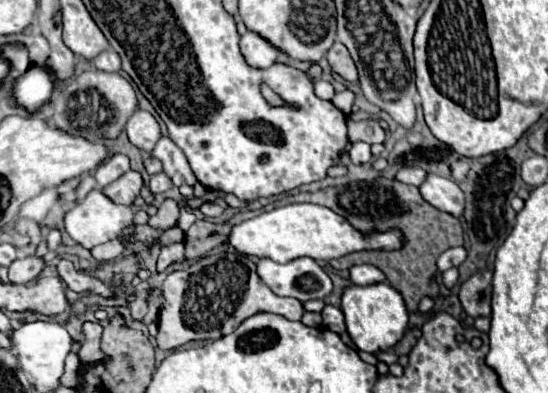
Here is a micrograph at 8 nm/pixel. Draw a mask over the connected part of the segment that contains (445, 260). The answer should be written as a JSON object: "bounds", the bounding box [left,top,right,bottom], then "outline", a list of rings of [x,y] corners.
{"bounds":[437,248,467,272],"outline":[[[449,248],[449,250],[445,250],[445,252],[439,256],[439,260],[437,260],[439,272],[445,272],[445,270],[449,270],[449,268],[453,268],[453,266],[461,266],[461,264],[465,262],[465,258],[467,258],[465,248]]]}

